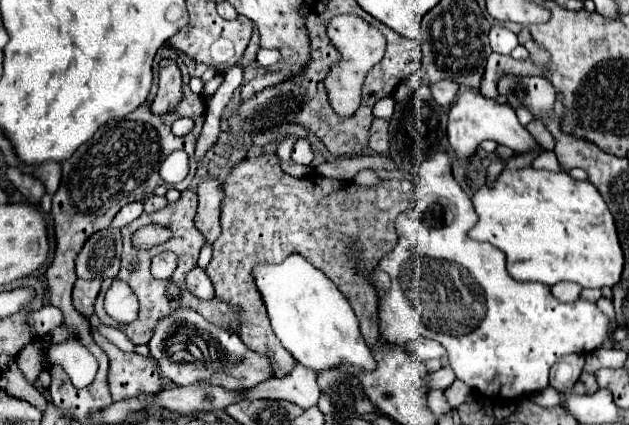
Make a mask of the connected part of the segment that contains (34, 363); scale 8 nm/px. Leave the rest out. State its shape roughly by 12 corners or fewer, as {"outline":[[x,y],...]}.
{"outline":[[34,343],[18,353],[16,363],[32,381],[44,369],[42,349]]}

